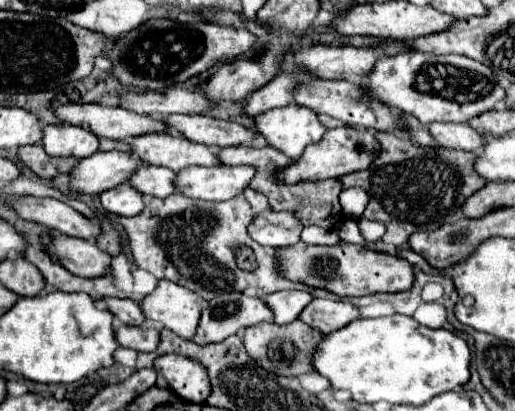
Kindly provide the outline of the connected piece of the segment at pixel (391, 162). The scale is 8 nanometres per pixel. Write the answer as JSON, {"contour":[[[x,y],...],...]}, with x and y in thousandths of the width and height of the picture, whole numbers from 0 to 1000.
{"contour":[[[730,321],[726,326],[738,365],[722,389],[715,414],[660,428],[664,462],[672,457],[707,457],[718,477],[711,501],[711,530],[734,535],[750,550],[742,584],[761,599],[781,599],[792,584],[792,569],[808,560],[847,560],[862,545],[866,526],[885,521],[893,501],[944,443],[924,433],[917,414],[917,370],[882,370],[866,360],[808,360],[788,336],[777,336],[765,321]]]}

